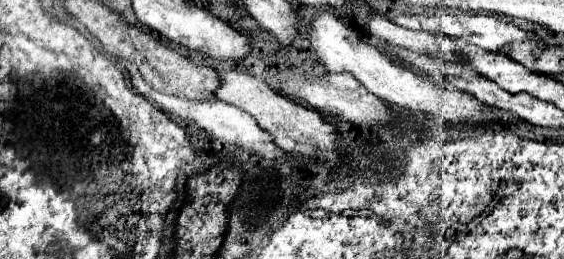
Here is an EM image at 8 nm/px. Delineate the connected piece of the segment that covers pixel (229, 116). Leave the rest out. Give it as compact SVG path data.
M121 59L123 67L131 73L131 79L133 79L133 87L137 89L137 93L141 93L143 97L147 97L153 105L157 105L161 111L165 113L171 113L175 117L181 117L185 121L193 121L197 123L201 129L205 129L209 135L213 135L215 139L219 139L221 143L229 143L229 145L235 145L239 149L245 149L245 151L253 151L255 155L259 157L267 157L267 159L281 159L281 157L287 157L287 153L283 149L279 149L275 143L273 143L273 137L269 133L265 133L257 121L249 115L249 113L243 113L241 109L237 107L231 107L223 101L185 101L181 97L175 97L175 95L165 95L165 93L159 93L155 89L151 89L141 73L135 69L135 65L129 65L129 61Z

